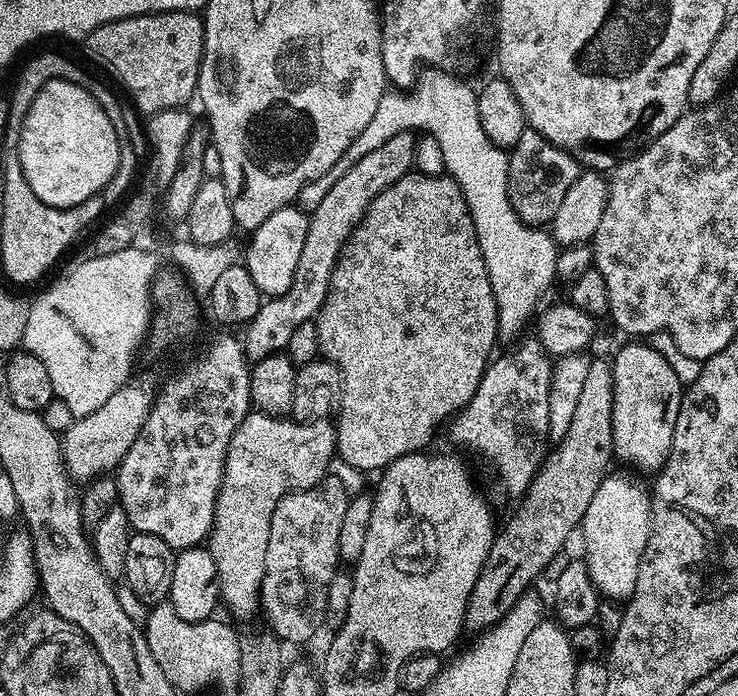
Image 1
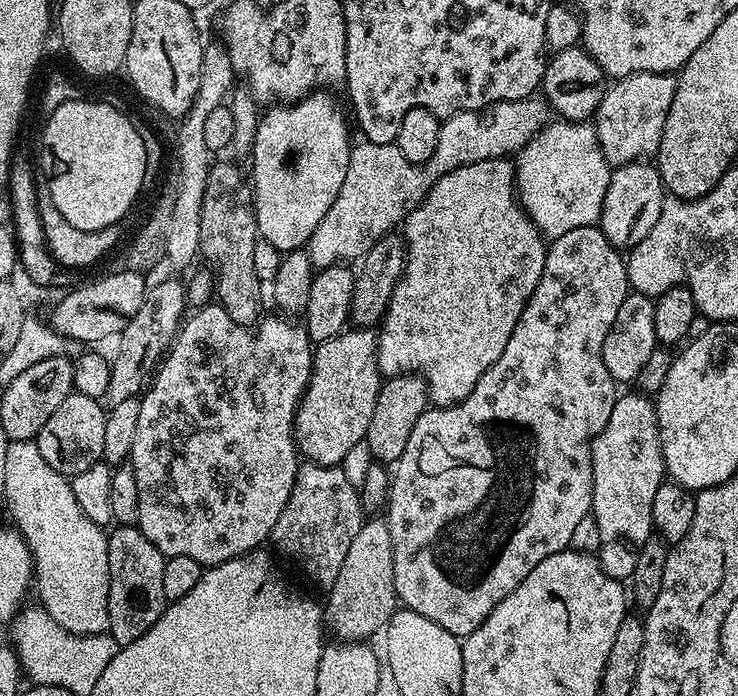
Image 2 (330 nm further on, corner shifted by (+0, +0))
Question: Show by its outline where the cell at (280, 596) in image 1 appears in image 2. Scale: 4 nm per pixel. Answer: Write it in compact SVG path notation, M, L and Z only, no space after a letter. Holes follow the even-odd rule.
M304 462L296 475L294 490L290 490L290 498L282 514L278 514L278 522L274 522L270 544L277 553L280 551L282 555L289 556L321 590L327 590L334 586L334 578L338 578L338 570L342 570L342 562L350 551L350 542L354 542L365 519L366 509L360 502L360 493L350 484L340 466Z

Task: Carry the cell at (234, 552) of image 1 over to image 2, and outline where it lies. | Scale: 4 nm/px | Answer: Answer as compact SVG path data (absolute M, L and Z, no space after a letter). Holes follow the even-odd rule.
M358 327L315 345L312 377L296 411L296 446L305 461L340 466L346 454L367 437L382 383L377 345L373 329Z

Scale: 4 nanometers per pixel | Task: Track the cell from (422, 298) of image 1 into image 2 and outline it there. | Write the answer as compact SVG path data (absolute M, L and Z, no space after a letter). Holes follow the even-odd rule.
M508 158L499 160L483 160L470 166L458 166L458 170L450 170L450 174L442 174L438 182L426 194L426 198L408 215L402 224L404 243L408 246L408 261L404 267L404 276L394 288L388 308L384 312L382 325L378 330L377 352L379 354L380 370L385 377L419 374L428 382L429 401L437 408L448 408L452 404L462 402L474 390L478 378L498 362L502 350L506 350L506 342L514 334L514 326L518 326L518 318L530 302L530 294L534 294L534 286L542 278L542 266L546 262L546 238L538 230L534 221L528 218L523 206L518 203L516 190L516 170L513 161Z

